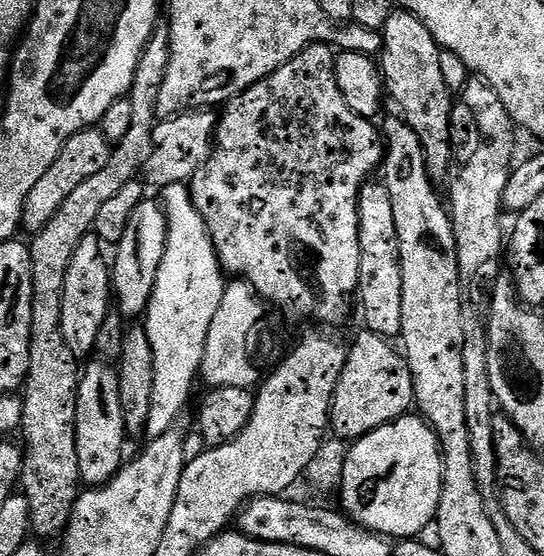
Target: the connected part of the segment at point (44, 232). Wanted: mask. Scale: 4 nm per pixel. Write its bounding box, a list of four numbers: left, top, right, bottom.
[22,29,170,540]

